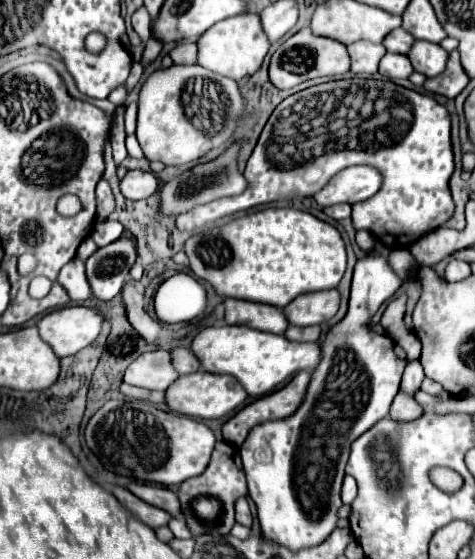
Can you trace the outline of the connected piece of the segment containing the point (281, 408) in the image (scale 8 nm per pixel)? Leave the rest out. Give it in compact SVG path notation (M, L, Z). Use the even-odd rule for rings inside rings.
M297 373L297 377L293 377L283 389L243 407L233 419L229 419L223 425L225 441L231 441L231 445L239 447L255 425L291 417L305 401L309 381L311 381L309 373Z

